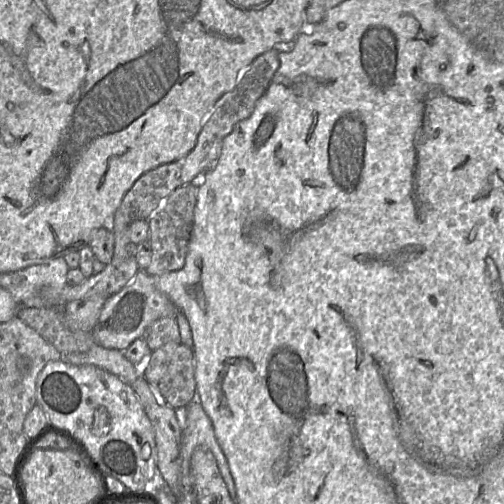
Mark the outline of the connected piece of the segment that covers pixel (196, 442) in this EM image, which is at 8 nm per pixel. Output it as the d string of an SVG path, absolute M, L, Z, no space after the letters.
M194 399L186 407L175 409L175 412L182 428L180 454L183 466L183 486L184 478L188 475L190 459L194 449L197 447L207 447L216 460L229 496L236 502L236 487L227 459L217 442L212 422L200 402Z

